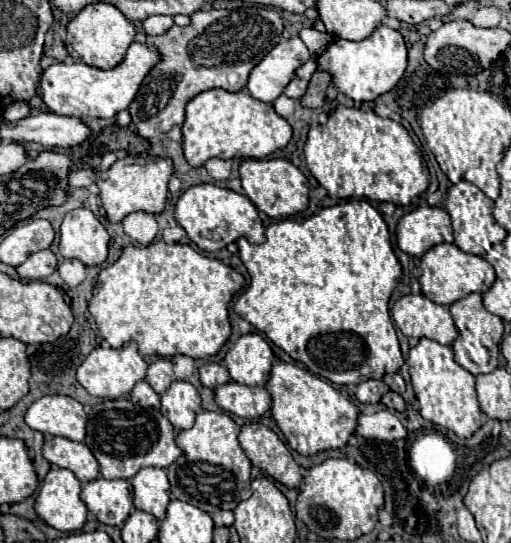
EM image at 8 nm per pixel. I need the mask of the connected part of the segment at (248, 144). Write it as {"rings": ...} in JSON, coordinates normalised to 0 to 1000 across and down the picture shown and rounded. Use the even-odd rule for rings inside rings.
{"rings":[[[409,164],[378,179],[362,197],[362,227],[354,234],[358,241],[358,285],[370,297],[374,308],[397,308],[409,293],[456,293],[456,289],[491,289],[491,293],[515,293],[530,285],[542,274],[554,274],[569,256],[569,234],[558,219],[550,219],[530,193],[511,190],[495,182],[483,168],[440,168],[440,164]]]}

